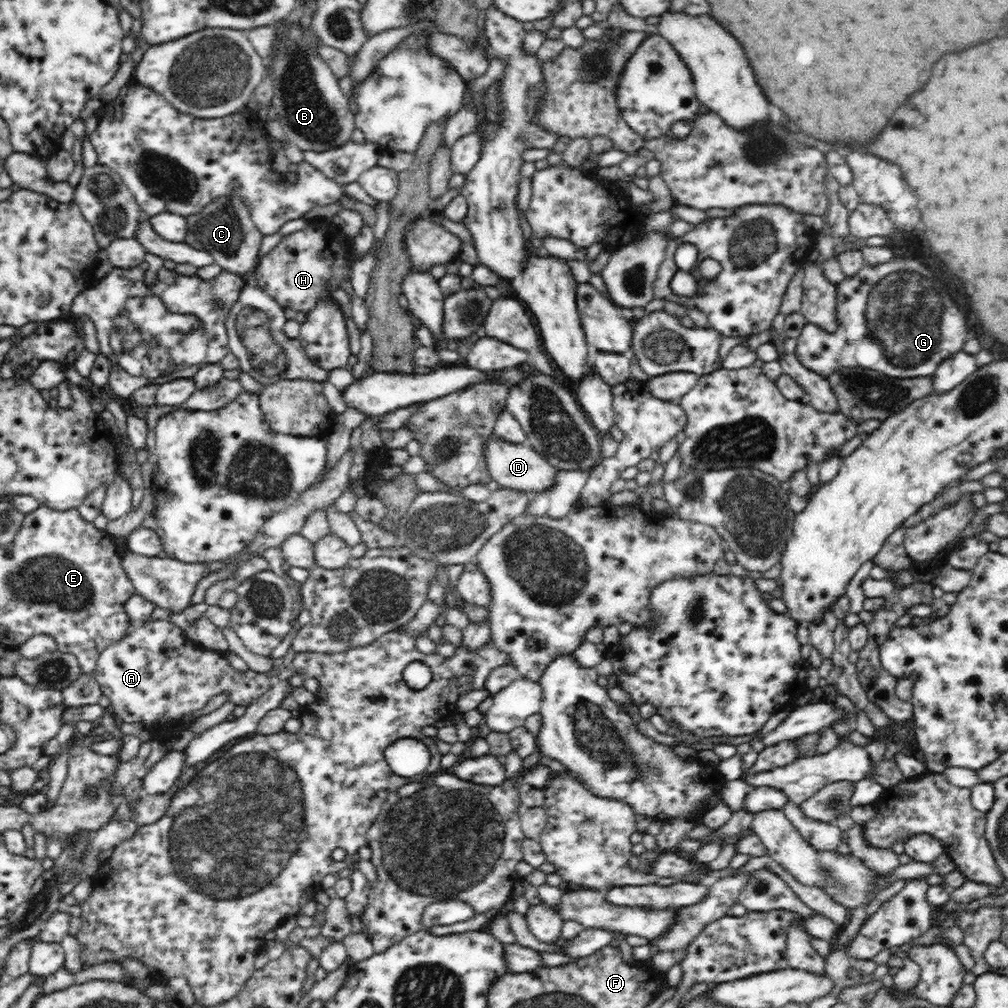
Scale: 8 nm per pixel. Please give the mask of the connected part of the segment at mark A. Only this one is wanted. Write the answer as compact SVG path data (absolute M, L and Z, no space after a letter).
M154 620L150 626L136 628L128 634L128 638L122 638L118 643L107 647L98 658L96 668L92 672L93 679L101 686L101 691L108 698L108 705L112 706L112 713L118 723L142 723L144 727L152 731L151 740L173 740L179 725L183 725L182 717L205 708L218 694L229 692L230 699L236 705L252 705L273 684L268 677L268 672L249 670L247 673L230 670L230 664L226 658L222 658L220 652L214 650L200 650L188 640L185 632L170 621Z

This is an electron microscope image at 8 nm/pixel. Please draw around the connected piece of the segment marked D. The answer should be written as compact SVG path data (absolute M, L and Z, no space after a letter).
M491 435L483 443L482 452L491 477L498 482L500 488L511 488L534 495L554 486L557 468L546 462L546 459L526 442L506 442L505 439L497 438L497 435Z

